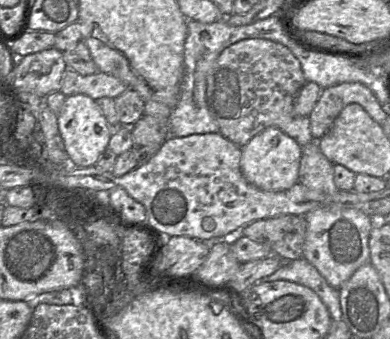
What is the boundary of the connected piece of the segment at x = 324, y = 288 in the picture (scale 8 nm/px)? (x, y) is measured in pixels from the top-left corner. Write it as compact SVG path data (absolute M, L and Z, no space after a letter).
M305 258L282 261L282 265L273 274L257 280L255 284L277 280L294 282L313 290L327 307L332 321L342 320L338 290L330 286L319 271Z

